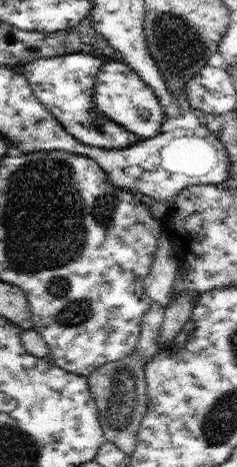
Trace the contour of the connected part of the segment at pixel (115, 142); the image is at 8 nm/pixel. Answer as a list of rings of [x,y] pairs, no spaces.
[[[73,53],[32,60],[25,65],[23,74],[40,103],[43,103],[64,129],[78,141],[104,149],[124,149],[140,141],[140,137],[108,119],[96,107],[93,98],[95,83],[103,64],[101,59],[93,55]]]

